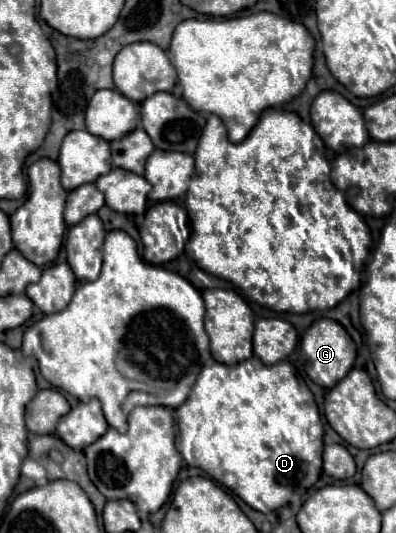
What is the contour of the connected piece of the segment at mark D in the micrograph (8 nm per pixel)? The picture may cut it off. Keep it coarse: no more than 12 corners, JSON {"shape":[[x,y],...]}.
{"shape":[[288,361],[212,363],[178,451],[252,509],[322,471],[322,421]]}

